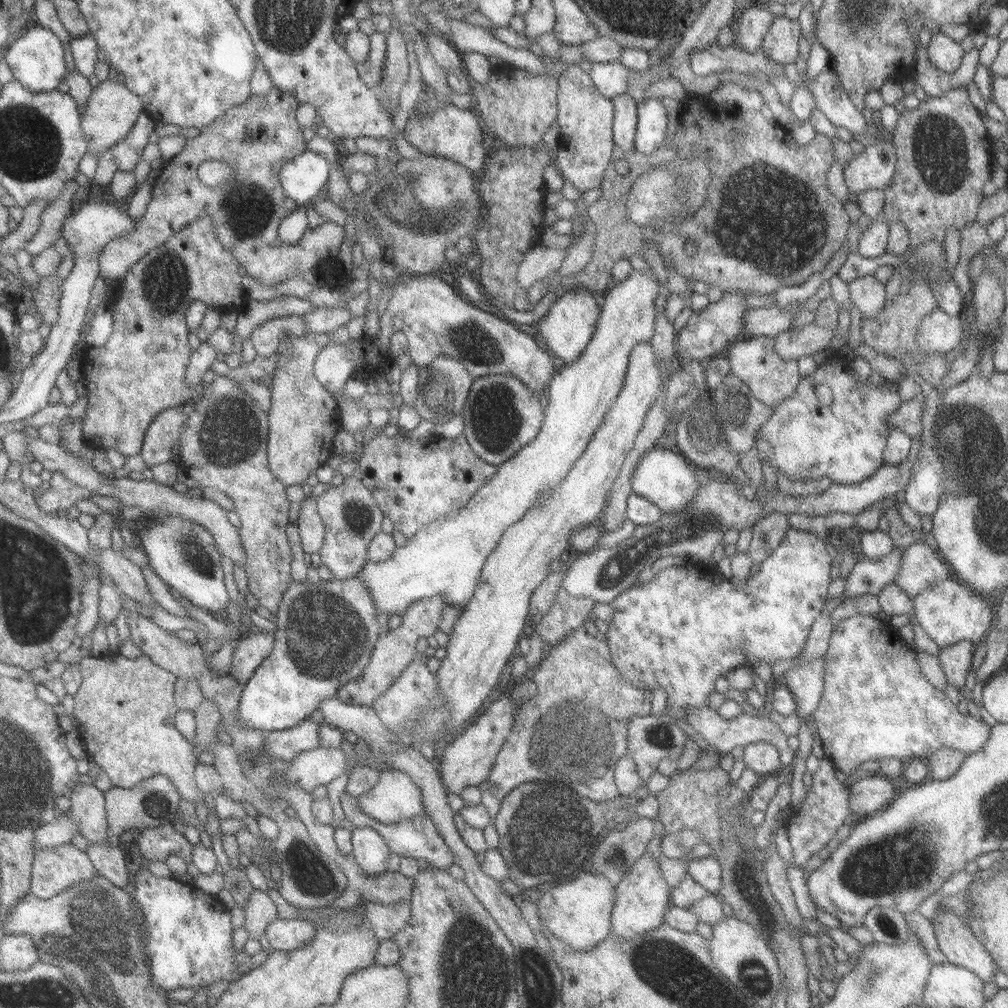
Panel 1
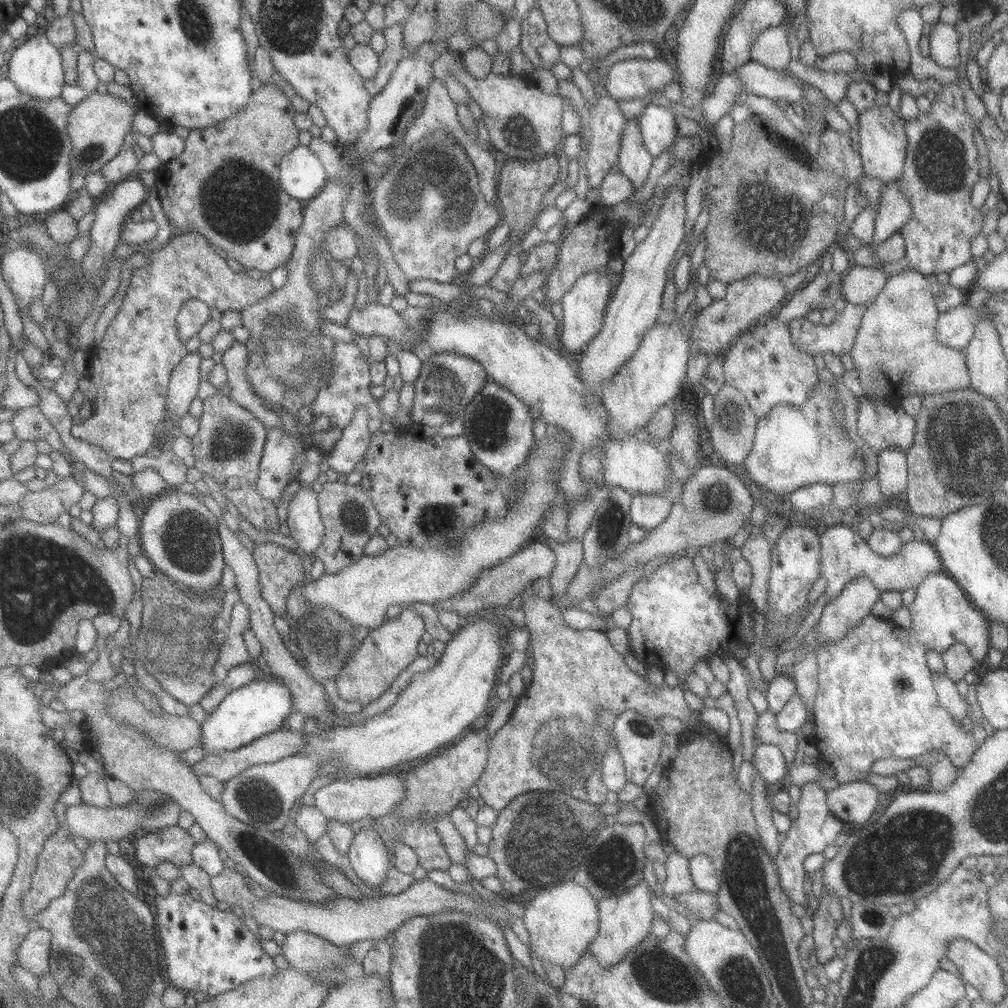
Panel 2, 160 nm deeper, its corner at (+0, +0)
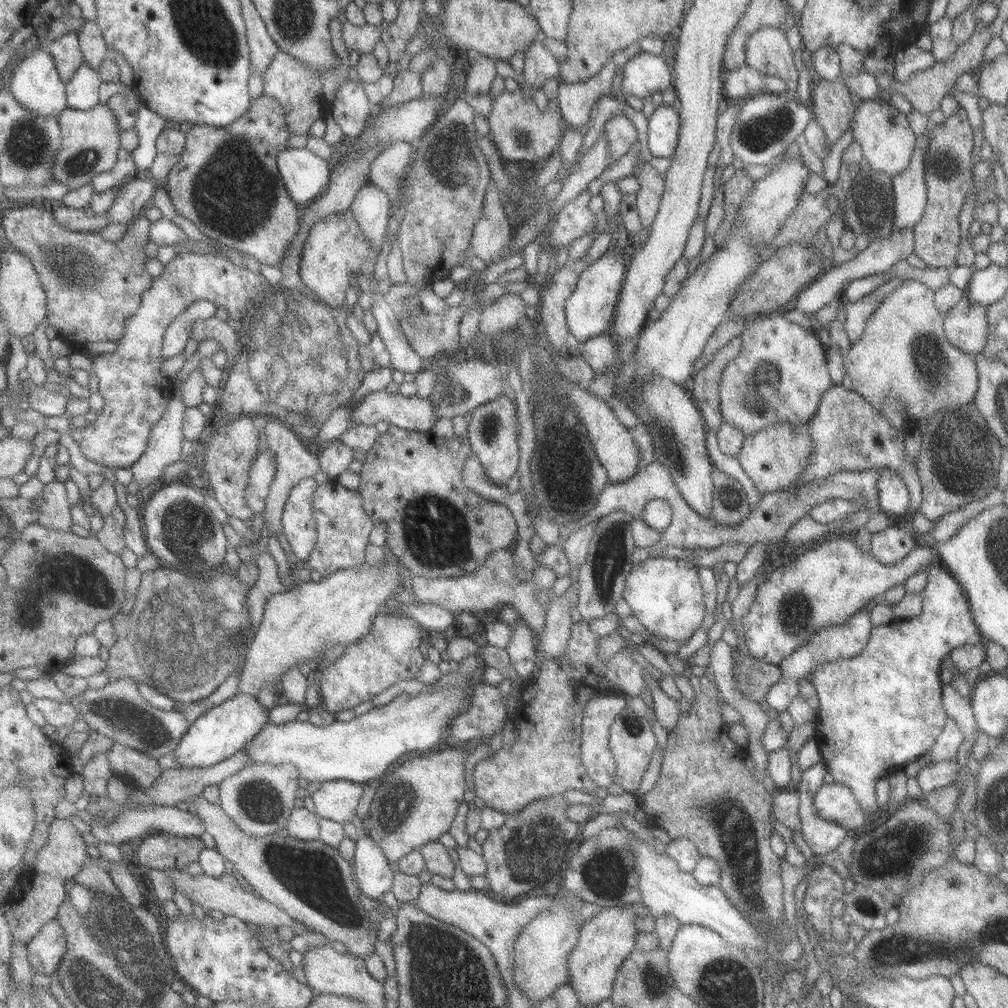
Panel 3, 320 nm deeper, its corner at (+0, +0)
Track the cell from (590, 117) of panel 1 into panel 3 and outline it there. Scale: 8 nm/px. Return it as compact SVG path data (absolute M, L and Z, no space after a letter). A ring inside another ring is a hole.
M623 114L613 115L607 119L600 135L606 136L610 152L610 164L623 156L633 146L633 142L637 141L635 126Z

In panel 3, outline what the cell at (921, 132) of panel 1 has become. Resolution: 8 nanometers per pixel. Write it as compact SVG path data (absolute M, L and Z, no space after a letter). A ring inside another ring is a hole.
M958 108L943 123L931 125L930 143L924 156L924 179L926 184L926 205L913 232L913 255L917 256L925 268L955 268L955 255L960 243L958 214L964 205L966 192L971 180L971 152L973 152L973 132L965 112Z

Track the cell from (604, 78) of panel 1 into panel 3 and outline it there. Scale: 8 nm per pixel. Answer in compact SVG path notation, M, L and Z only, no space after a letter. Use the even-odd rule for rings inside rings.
M636 53L623 65L619 86L623 94L643 99L671 86L671 65L656 54Z

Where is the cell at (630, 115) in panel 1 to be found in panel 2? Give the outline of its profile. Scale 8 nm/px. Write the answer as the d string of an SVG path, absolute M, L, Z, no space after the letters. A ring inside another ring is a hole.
M627 119L627 125L624 126L624 134L622 140L620 140L620 152L618 162L615 165L615 170L619 171L625 178L629 179L633 189L641 189L651 168L651 160L653 157L645 150L643 146L640 130L636 125L635 119Z

